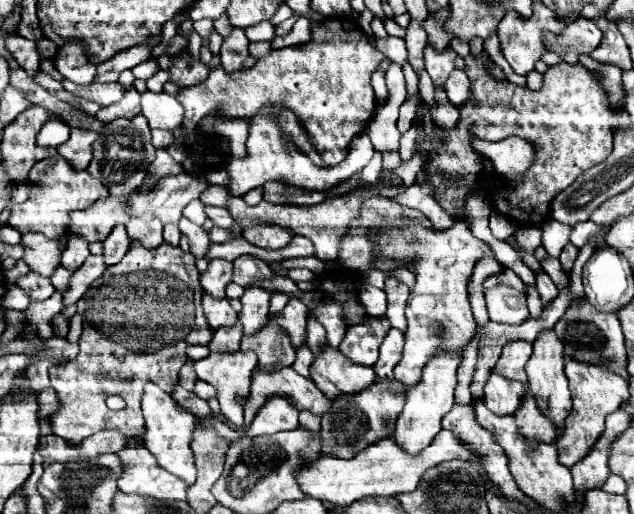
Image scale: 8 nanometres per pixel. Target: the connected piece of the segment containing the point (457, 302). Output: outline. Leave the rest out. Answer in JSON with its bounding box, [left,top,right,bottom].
[371,220,491,392]

